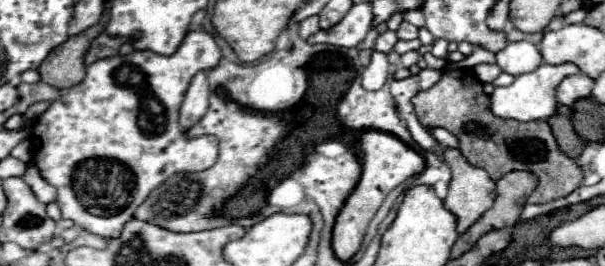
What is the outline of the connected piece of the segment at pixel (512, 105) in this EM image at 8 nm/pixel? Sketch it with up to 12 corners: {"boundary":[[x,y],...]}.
{"boundary":[[573,63],[539,65],[495,87],[491,113],[503,119],[549,119],[555,89],[579,73]]}

